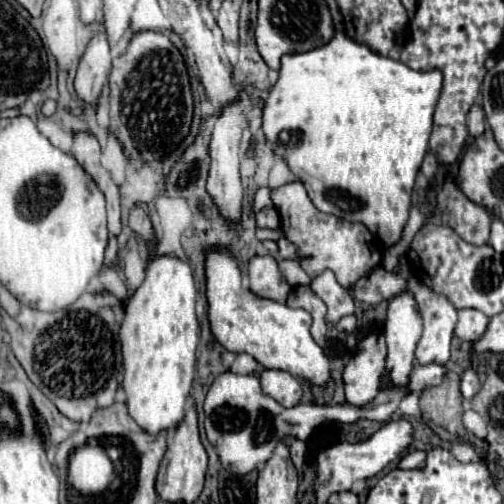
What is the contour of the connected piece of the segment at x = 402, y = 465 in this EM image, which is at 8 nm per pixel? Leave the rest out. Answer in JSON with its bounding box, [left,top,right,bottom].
[397,451,425,469]

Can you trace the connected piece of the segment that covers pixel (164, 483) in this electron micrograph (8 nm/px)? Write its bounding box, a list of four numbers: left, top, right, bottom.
[157,399,207,503]

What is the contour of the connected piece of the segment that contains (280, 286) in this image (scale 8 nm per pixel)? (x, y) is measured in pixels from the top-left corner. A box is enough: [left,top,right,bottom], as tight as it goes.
[249,257,291,303]

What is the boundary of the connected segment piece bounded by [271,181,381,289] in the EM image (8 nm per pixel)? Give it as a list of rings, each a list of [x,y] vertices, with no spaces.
[[[293,181],[273,191],[273,203],[281,213],[281,229],[289,241],[293,241],[299,249],[299,255],[303,257],[301,267],[311,275],[313,279],[323,273],[325,269],[331,269],[337,277],[337,281],[349,289],[357,279],[365,277],[369,271],[373,271],[381,263],[381,251],[375,247],[375,237],[367,231],[363,223],[349,223],[343,219],[337,219],[335,215],[321,213],[309,199],[303,183]]]

